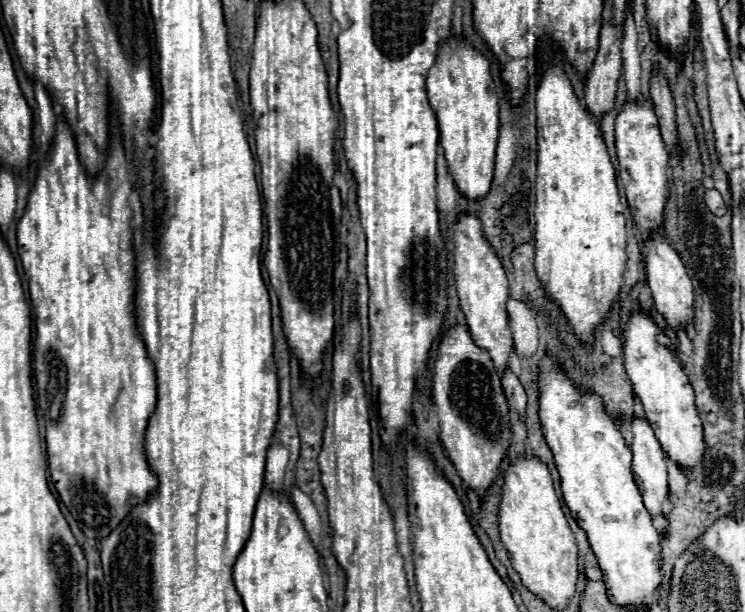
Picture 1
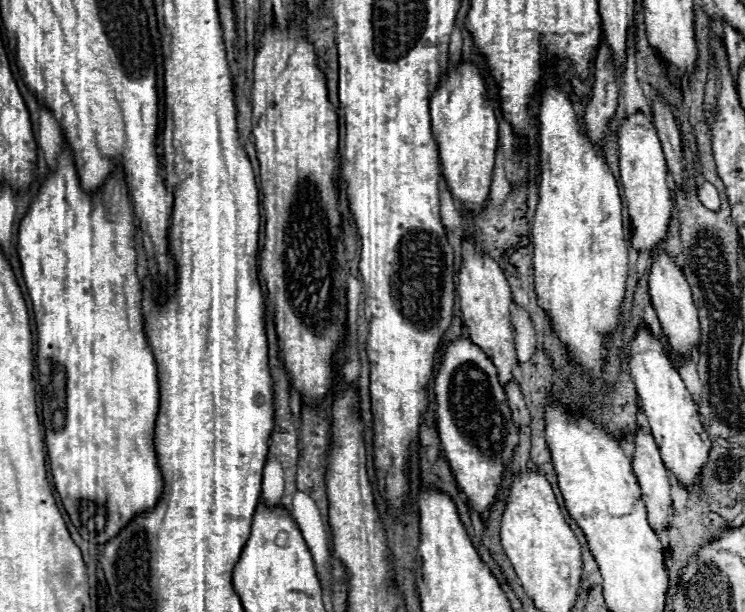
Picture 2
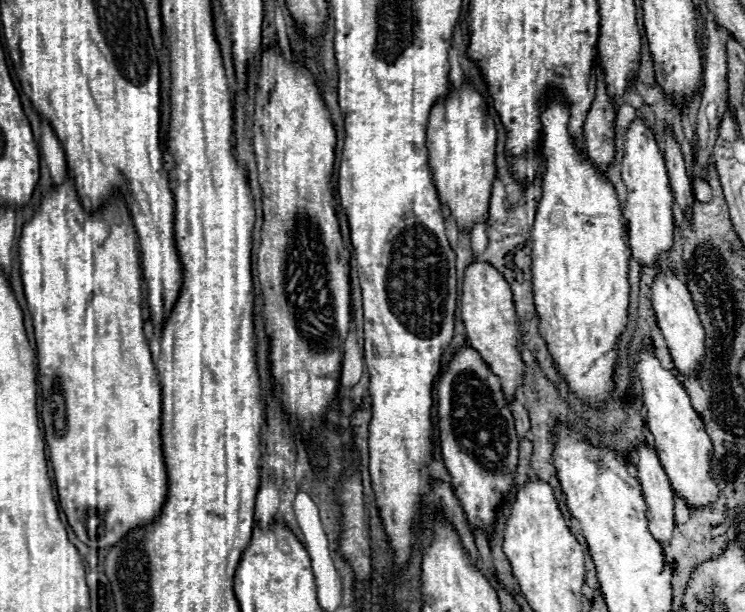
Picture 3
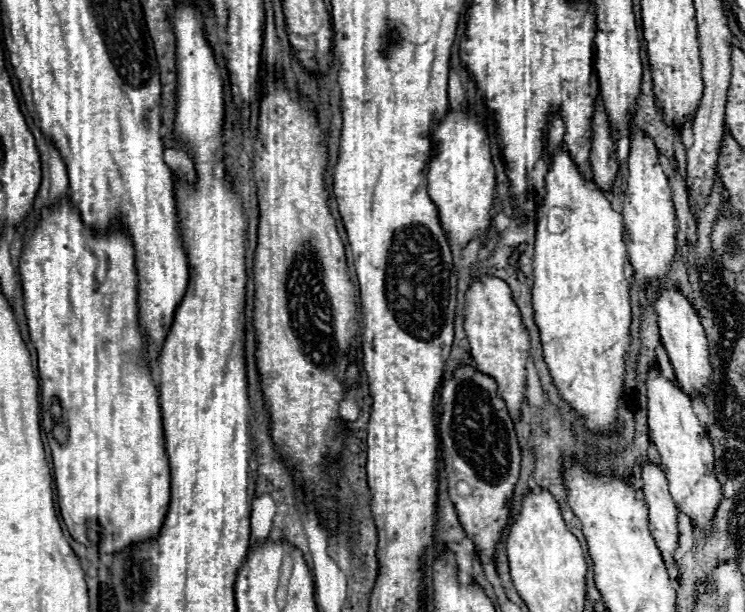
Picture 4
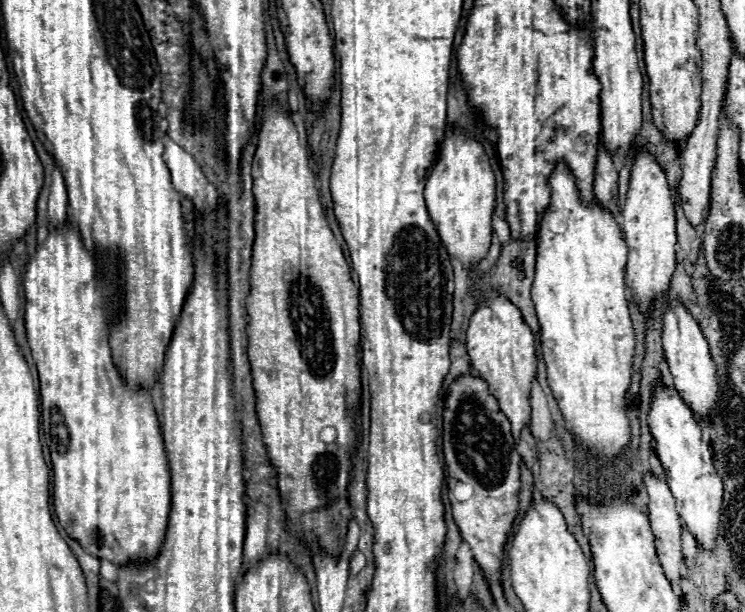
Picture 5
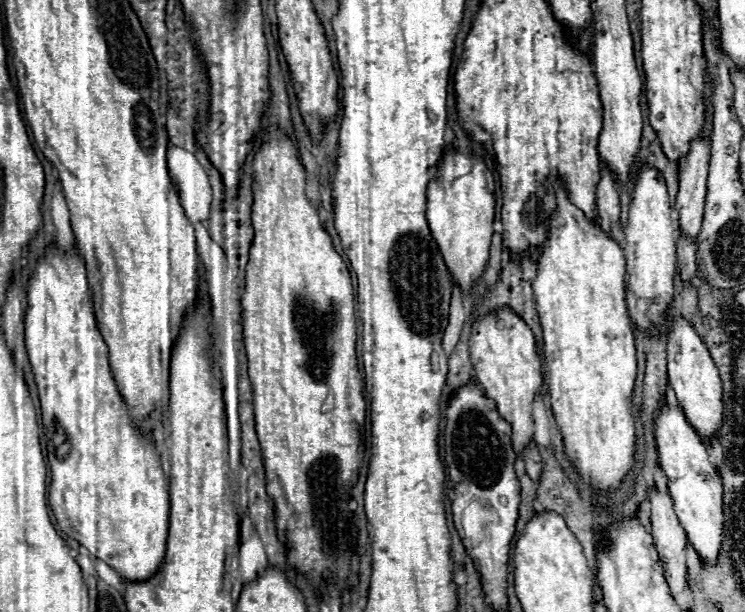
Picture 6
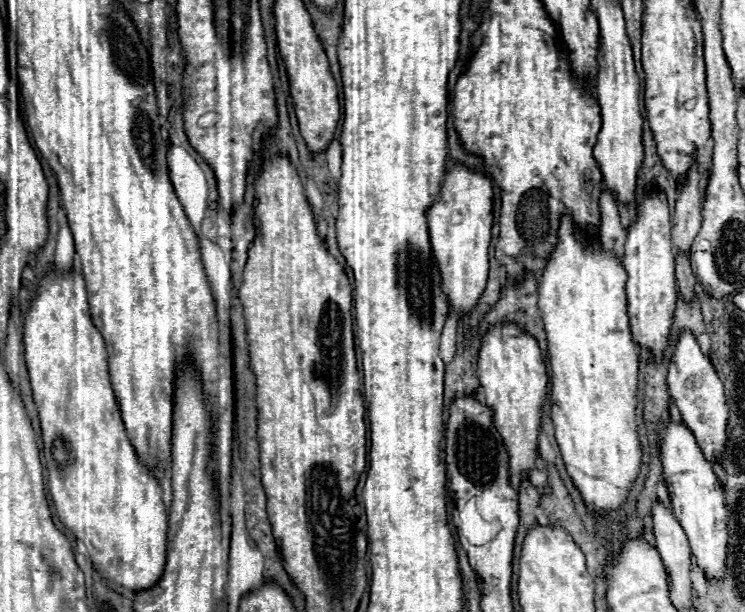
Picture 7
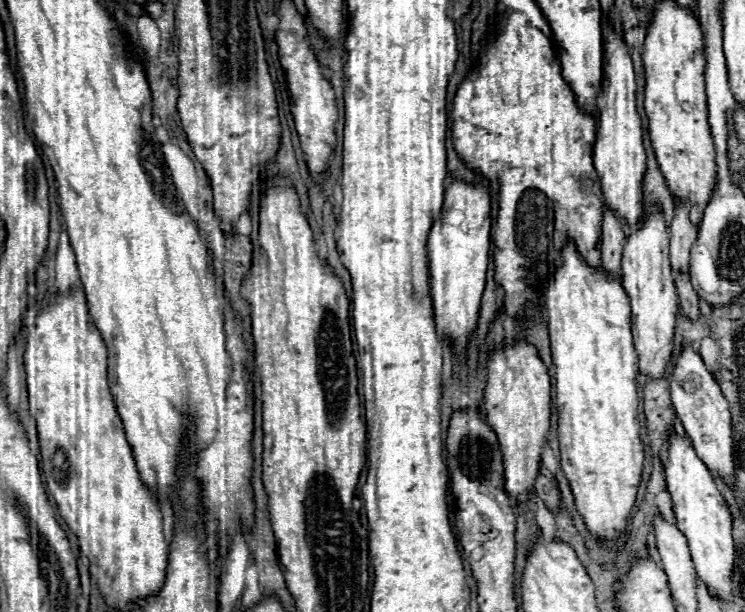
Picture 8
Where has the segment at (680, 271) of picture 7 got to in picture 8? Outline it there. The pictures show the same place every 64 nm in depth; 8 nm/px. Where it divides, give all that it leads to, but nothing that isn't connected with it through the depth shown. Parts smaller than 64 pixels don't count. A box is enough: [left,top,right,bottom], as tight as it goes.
[676,274,700,320]

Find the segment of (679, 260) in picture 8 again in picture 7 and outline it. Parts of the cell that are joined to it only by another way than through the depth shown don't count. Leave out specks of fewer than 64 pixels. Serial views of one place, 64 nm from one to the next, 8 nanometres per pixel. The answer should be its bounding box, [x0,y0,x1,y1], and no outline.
[672,166,702,254]

